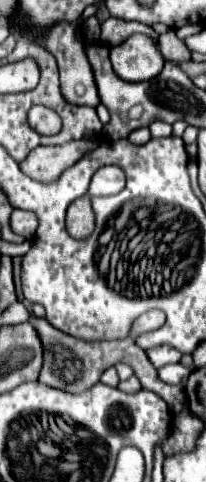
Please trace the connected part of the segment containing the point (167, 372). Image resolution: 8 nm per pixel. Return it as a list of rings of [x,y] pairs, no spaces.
[[[170,364],[170,366],[164,366],[162,368],[162,380],[168,382],[168,384],[180,384],[184,386],[186,380],[190,376],[190,370],[184,368],[182,364]]]

